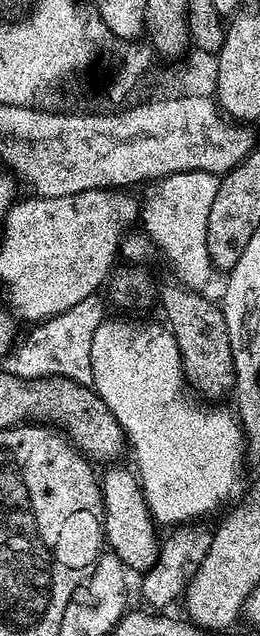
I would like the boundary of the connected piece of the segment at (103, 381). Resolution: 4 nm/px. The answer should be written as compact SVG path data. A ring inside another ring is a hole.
M106 318L92 337L91 374L92 387L106 403L108 410L120 422L126 434L129 451L134 451L134 464L142 496L155 521L163 520L170 526L186 526L205 512L214 512L222 500L230 496L234 479L238 476L238 459L244 452L244 433L235 413L226 408L197 408L182 393L184 377L182 359L176 338L169 327L158 324L141 324L141 319L112 320Z

